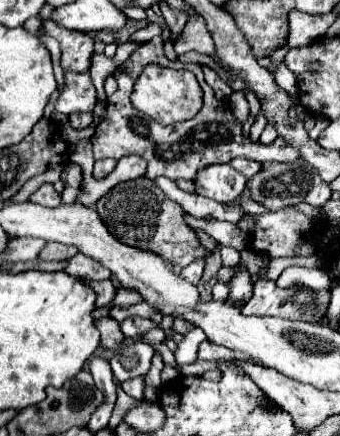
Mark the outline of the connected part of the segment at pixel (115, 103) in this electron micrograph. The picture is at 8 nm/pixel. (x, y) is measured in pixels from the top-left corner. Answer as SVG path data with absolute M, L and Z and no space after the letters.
M160 36L155 37L149 43L143 43L139 49L135 49L135 53L115 71L115 79L119 83L119 89L107 99L107 113L105 119L97 125L95 135L91 137L93 143L93 157L95 159L121 159L125 155L141 155L147 161L147 177L155 179L155 177L167 177L167 179L193 179L197 175L199 169L213 165L213 163L229 163L235 157L247 157L259 163L277 163L277 161L297 161L299 152L293 147L289 147L289 143L285 143L285 139L277 137L271 145L263 145L263 143L253 143L245 133L241 123L235 119L229 103L225 101L217 101L213 89L205 83L203 79L203 71L199 65L185 65L185 69L193 71L199 85L203 87L205 93L205 105L203 109L189 121L177 123L177 125L169 125L163 127L157 121L151 121L151 117L141 115L133 105L131 105L131 91L133 85L137 81L137 77L141 75L143 67L149 63L157 63L162 67L175 70L183 69L184 63L179 60L168 60L163 52L163 41Z

